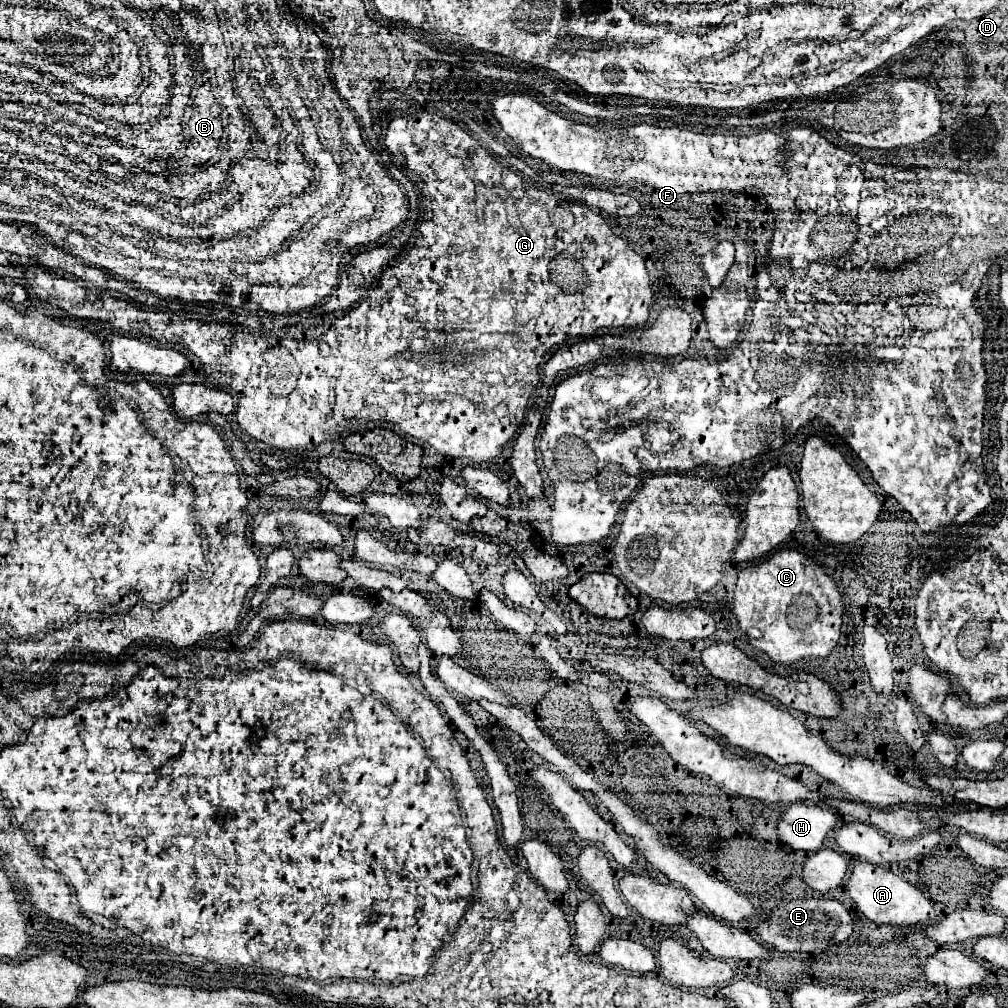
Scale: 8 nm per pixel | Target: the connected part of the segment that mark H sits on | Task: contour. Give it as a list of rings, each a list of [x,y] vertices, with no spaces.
[[[790,804],[782,816],[778,818],[778,838],[788,844],[792,850],[804,850],[804,852],[816,852],[824,838],[838,826],[838,816],[822,806],[810,806],[810,804]]]

